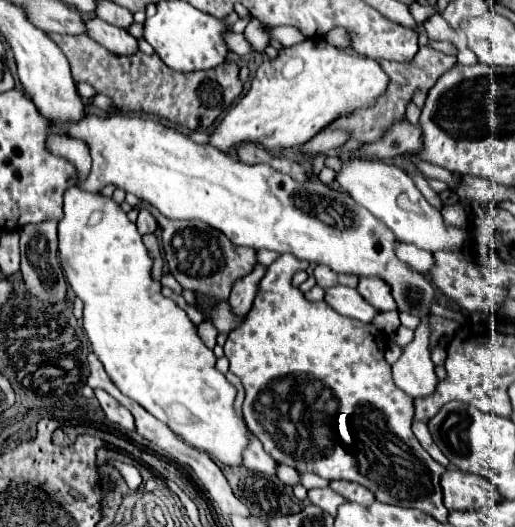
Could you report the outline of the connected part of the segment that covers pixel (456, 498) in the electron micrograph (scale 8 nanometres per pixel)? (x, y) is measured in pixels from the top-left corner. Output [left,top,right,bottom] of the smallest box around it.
[441,469,499,511]

